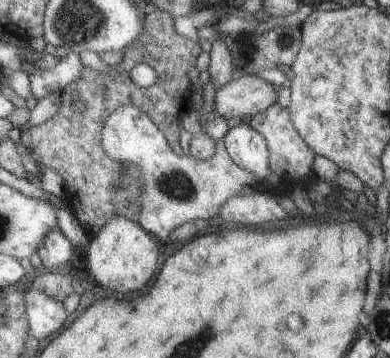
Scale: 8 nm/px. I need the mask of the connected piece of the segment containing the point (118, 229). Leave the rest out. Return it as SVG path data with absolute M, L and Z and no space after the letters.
M125 217L110 218L93 236L87 250L88 271L98 284L105 288L116 290L121 294L139 292L149 284L157 272L157 256L159 246L157 241L141 225Z

